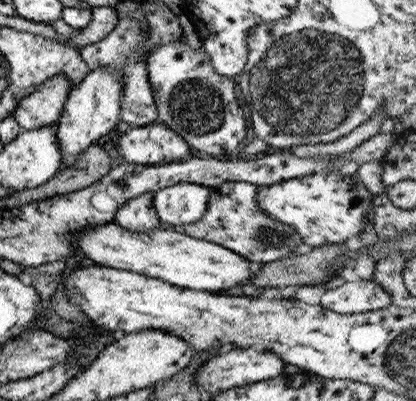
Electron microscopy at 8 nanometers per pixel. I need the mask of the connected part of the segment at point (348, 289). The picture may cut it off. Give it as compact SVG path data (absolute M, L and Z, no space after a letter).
M356 280L326 290L320 298L320 305L341 315L377 311L392 305L388 291L381 284L370 280Z

